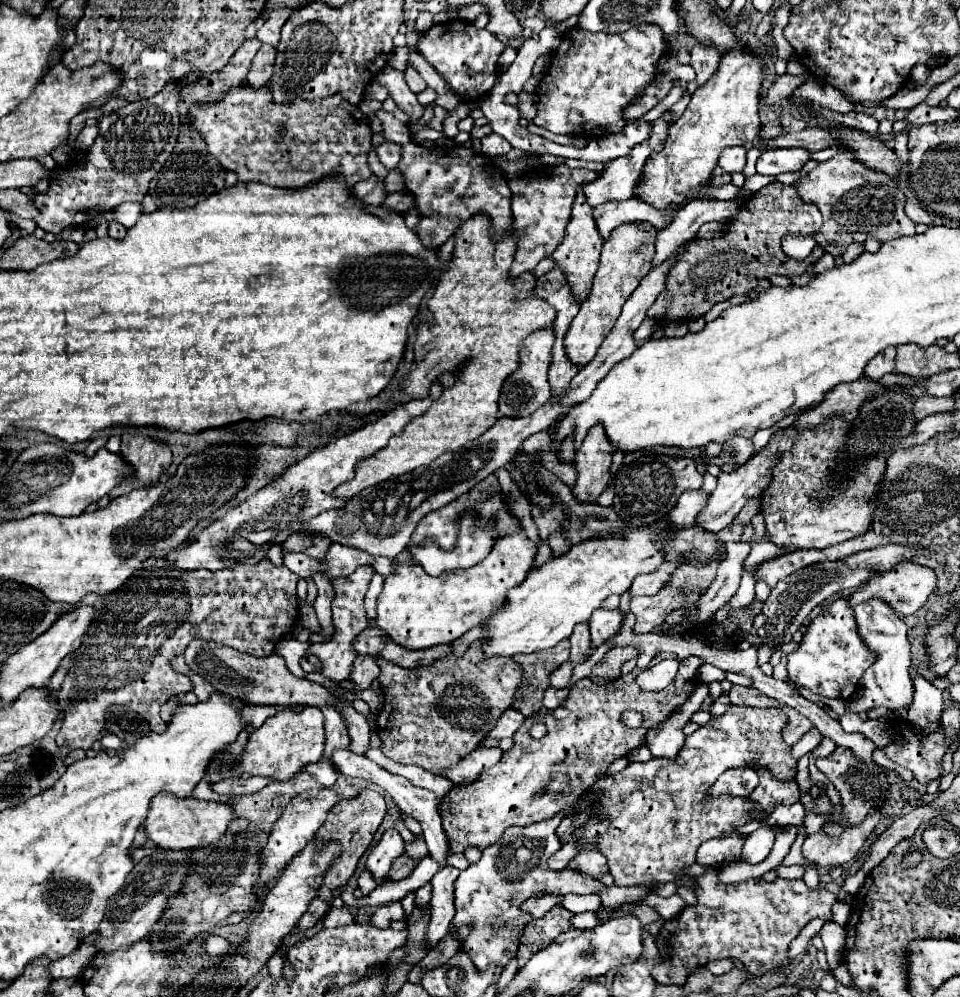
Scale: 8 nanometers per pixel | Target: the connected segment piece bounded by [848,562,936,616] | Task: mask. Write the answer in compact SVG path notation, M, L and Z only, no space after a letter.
M900 562L896 564L890 572L886 574L880 574L878 578L866 582L866 588L860 590L860 592L854 592L852 598L850 598L850 608L854 608L856 604L864 602L864 600L870 600L870 598L882 598L884 602L888 602L898 614L902 616L910 616L914 614L920 606L926 604L928 596L936 590L936 574L934 570L926 568L926 566L920 566L920 564L914 564L914 562Z

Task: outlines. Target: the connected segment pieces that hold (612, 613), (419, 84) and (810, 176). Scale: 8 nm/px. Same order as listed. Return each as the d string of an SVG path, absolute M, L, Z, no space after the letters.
M596 608L592 612L592 618L590 618L590 634L592 634L592 648L600 646L606 638L614 636L620 626L622 626L622 610L616 608L616 610L604 610L604 608Z
M408 64L406 66L406 72L404 72L404 76L406 76L406 82L408 82L408 86L412 88L412 92L420 92L420 90L424 90L426 88L426 82L420 78L420 74L416 72L416 68L412 68L412 64Z
M842 150L834 158L822 162L796 182L796 190L802 200L814 202L820 208L824 224L814 234L814 240L832 256L842 256L852 242L862 244L868 238L886 242L916 234L914 222L904 212L906 196L896 182L892 182L888 174L876 174L876 170L868 170L868 166L856 162L852 150Z

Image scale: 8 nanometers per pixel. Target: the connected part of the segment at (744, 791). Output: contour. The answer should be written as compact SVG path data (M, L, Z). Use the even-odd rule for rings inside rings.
M732 768L714 782L708 794L710 796L718 796L718 794L750 796L756 784L758 784L758 772L754 768Z

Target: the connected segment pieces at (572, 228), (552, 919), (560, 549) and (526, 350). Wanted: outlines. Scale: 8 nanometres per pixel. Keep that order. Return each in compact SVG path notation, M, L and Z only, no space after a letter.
M580 186L578 192L576 192L574 206L572 206L572 218L566 226L566 236L564 236L562 244L552 254L556 264L566 272L568 282L570 282L572 292L576 294L578 302L582 302L590 292L592 278L594 278L594 272L596 272L598 260L600 260L602 242L604 242L604 238L600 238L600 232L596 230L596 220L592 218L592 206L588 206L588 202L584 198L584 192L582 192L582 186Z
M556 904L556 908L552 908L542 918L532 920L524 928L524 934L520 938L520 948L516 954L518 964L524 966L532 958L532 954L536 954L536 950L550 946L550 942L554 942L556 936L560 936L564 930L570 930L572 928L570 920L572 912L568 912L562 904Z
M552 534L552 536L550 536L550 548L552 548L554 556L560 556L560 554L568 552L568 548L570 548L570 546L566 544L564 536L560 536L560 534Z
M552 328L538 330L530 334L522 344L520 344L520 368L508 378L502 386L500 394L500 414L502 416L528 416L536 412L548 398L552 398L550 386L548 386L548 366L550 366L550 348L554 344L554 332Z

